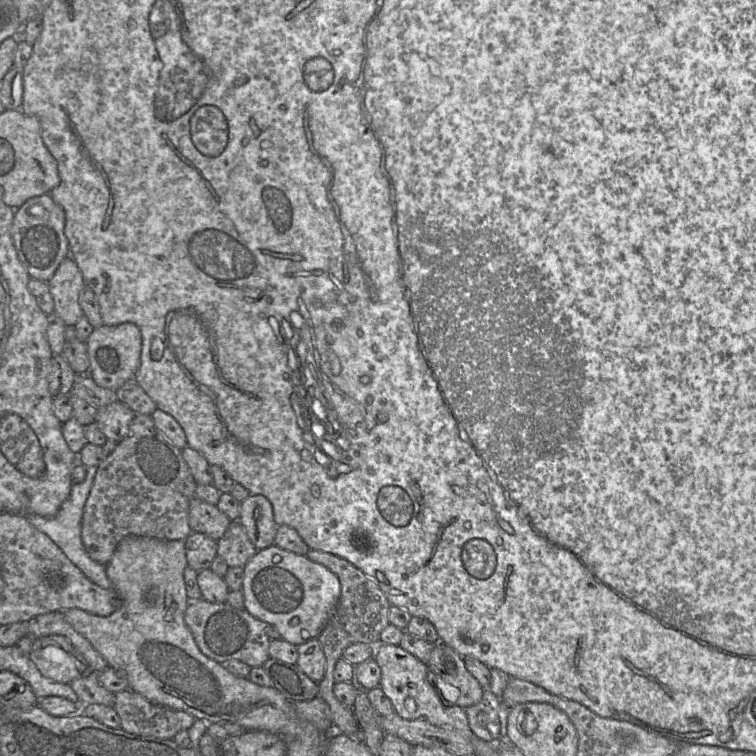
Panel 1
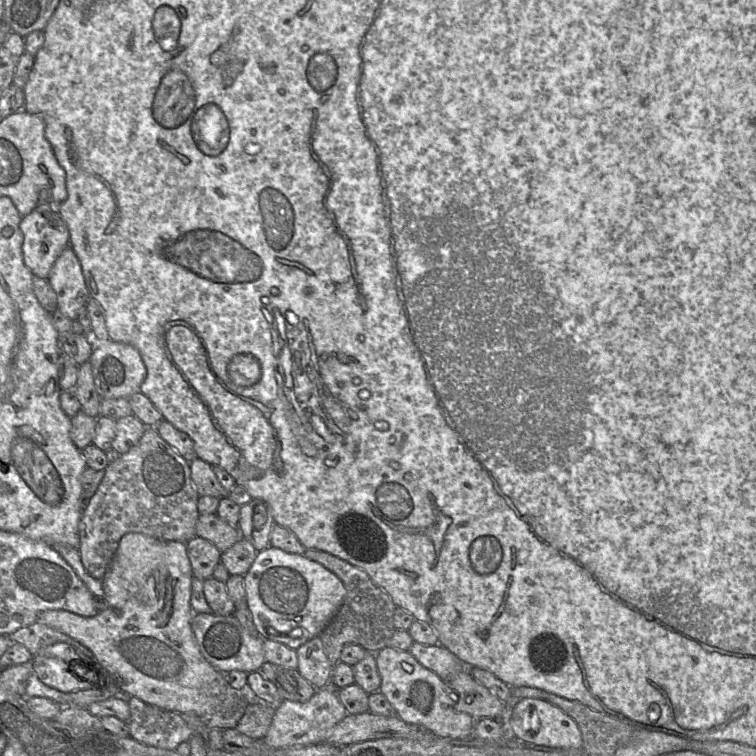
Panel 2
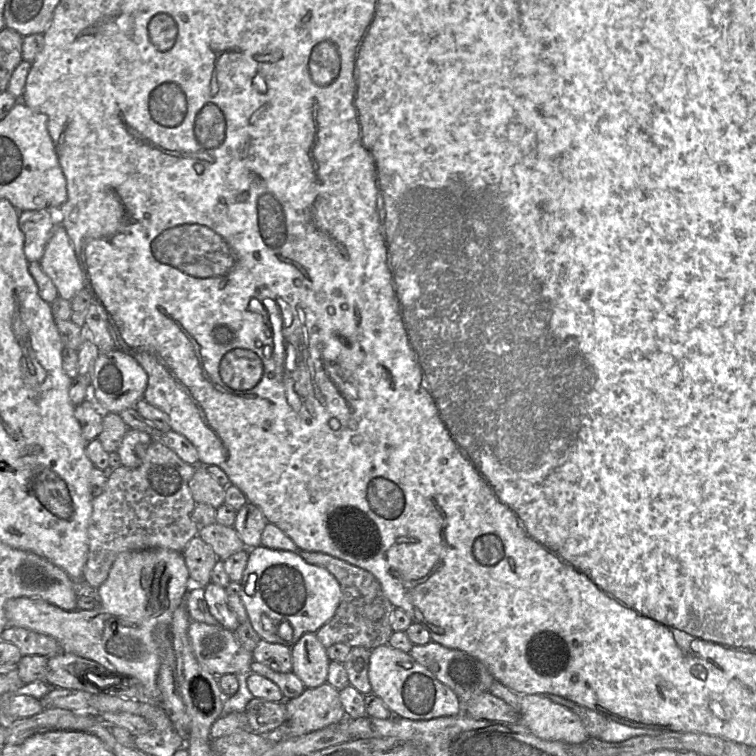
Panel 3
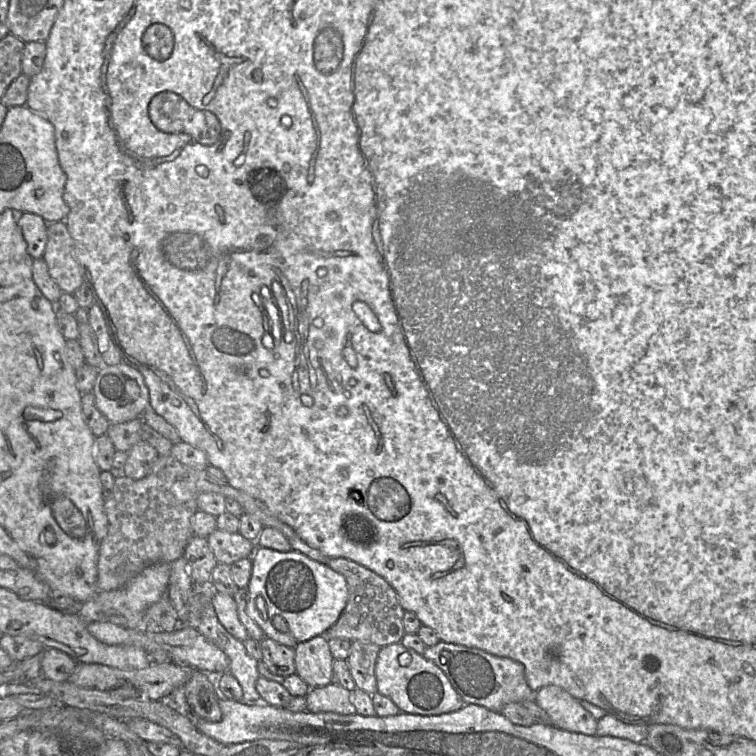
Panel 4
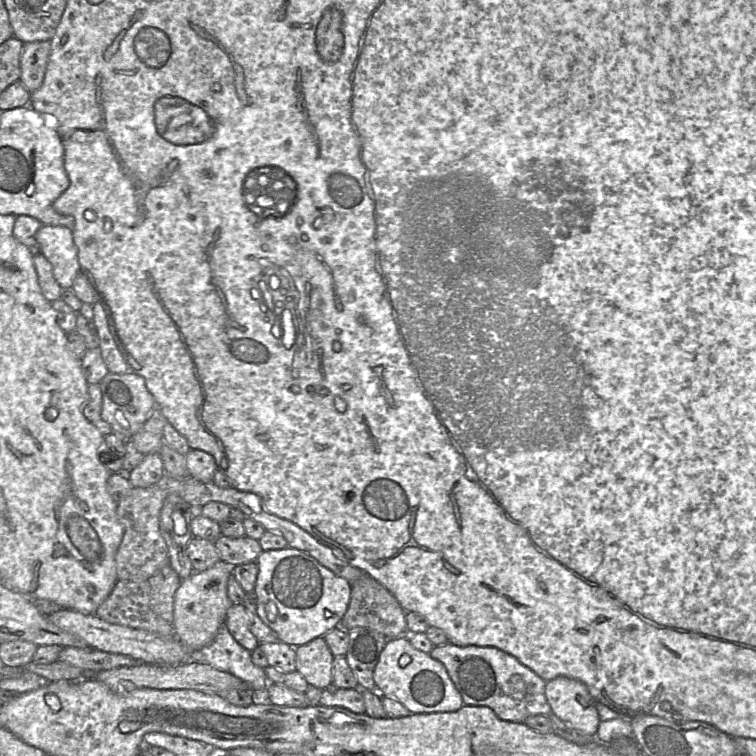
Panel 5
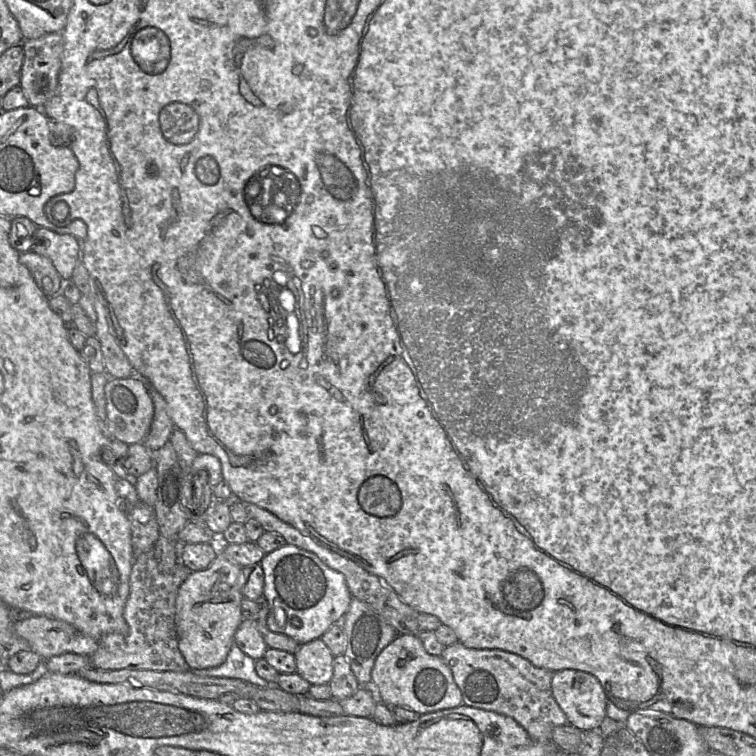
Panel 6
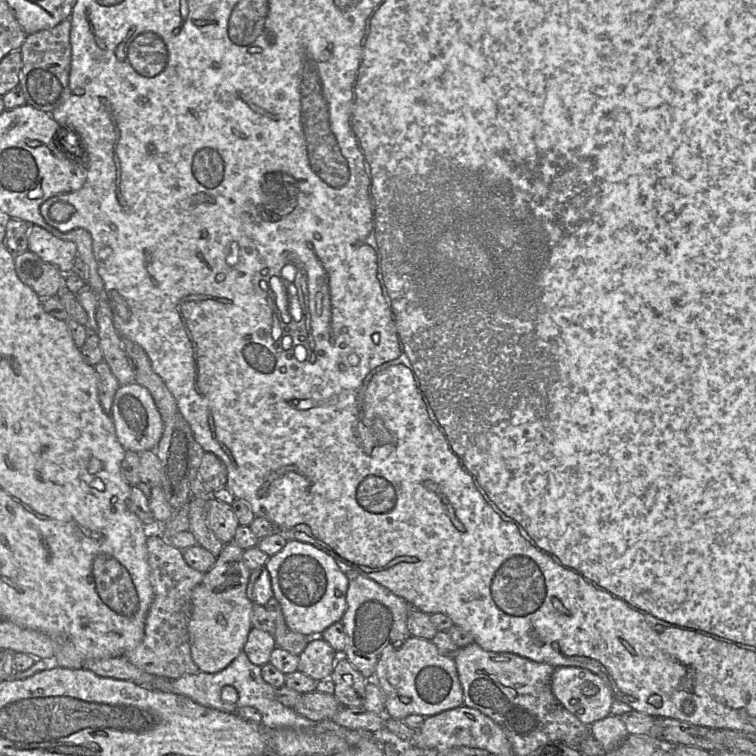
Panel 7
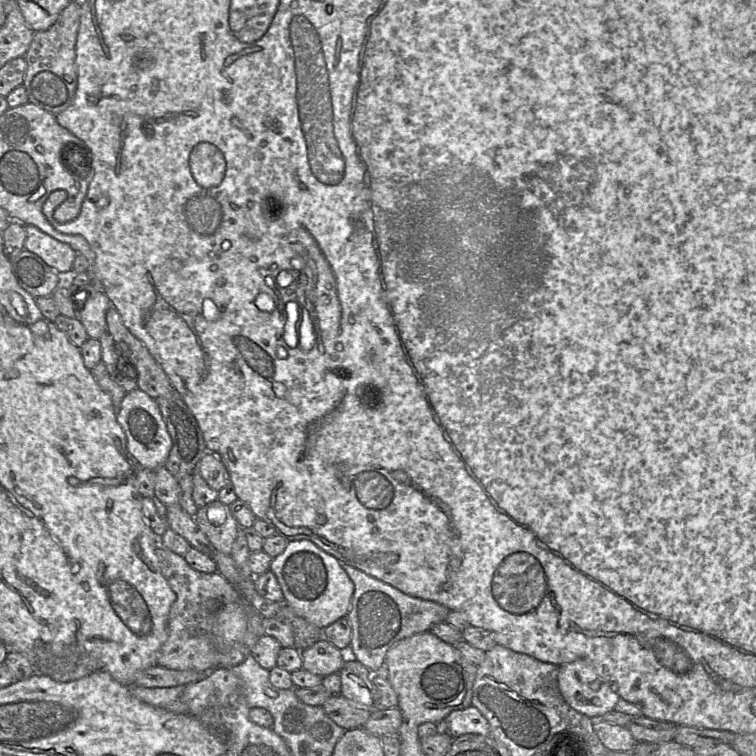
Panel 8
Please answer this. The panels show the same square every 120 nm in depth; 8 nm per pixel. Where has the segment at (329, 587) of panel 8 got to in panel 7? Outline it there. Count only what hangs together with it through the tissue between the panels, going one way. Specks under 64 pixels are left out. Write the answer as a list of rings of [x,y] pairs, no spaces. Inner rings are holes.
[[[289,540],[264,566],[271,577],[273,596],[281,605],[289,629],[317,637],[342,620],[347,609],[349,581],[343,567],[327,552],[310,543]]]

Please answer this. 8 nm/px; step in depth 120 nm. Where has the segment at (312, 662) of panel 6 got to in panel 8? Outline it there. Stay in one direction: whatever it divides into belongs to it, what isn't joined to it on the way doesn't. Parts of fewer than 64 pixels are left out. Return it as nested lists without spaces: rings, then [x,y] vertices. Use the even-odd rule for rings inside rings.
[[[325,639],[301,651],[301,656],[302,668],[322,677],[338,673],[346,661],[346,652]]]

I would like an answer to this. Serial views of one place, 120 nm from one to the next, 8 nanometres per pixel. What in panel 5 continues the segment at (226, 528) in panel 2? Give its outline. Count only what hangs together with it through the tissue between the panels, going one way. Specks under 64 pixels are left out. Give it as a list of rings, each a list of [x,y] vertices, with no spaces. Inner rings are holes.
[[[222,534],[215,540],[220,559],[232,566],[255,562],[263,549],[258,540],[244,535],[241,538],[229,538]]]

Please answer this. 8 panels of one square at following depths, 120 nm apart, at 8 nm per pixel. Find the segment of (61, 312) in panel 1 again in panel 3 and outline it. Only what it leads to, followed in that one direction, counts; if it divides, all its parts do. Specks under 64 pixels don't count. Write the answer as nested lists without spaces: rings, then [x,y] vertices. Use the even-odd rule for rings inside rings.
[[[58,222],[49,238],[40,266],[58,290],[59,297],[71,301],[84,289],[81,267],[65,228]]]

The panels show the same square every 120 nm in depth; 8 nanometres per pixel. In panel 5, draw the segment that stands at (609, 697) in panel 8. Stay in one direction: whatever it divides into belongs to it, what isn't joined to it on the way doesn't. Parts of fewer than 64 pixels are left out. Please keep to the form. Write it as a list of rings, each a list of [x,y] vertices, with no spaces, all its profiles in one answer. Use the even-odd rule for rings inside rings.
[[[559,676],[547,681],[545,696],[552,714],[584,734],[595,736],[600,718],[596,700],[587,686],[574,679]]]

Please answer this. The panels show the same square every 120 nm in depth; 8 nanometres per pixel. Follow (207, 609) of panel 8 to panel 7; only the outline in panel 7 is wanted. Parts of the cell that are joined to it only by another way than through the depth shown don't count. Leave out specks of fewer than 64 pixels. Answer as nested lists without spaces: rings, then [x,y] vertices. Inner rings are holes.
[[[151,533],[146,541],[153,601],[145,619],[144,636],[140,644],[125,657],[137,668],[157,677],[177,679],[199,672],[191,657],[188,621],[191,612],[191,594],[205,573],[191,568],[182,552],[158,534]]]

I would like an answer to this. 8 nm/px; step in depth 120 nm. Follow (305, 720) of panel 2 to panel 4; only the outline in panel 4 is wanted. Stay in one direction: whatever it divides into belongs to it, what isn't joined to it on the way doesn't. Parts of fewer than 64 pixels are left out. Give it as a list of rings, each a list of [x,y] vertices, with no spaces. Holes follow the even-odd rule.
[[[335,683],[310,689],[305,695],[306,710],[312,713],[354,714],[356,709],[350,701],[350,693],[351,691]]]

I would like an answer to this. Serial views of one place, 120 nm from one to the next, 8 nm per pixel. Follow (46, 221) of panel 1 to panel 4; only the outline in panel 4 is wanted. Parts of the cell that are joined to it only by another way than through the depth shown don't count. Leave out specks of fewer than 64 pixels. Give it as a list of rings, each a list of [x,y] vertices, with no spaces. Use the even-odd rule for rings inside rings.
[[[17,213],[17,223],[27,243],[27,251],[33,259],[43,257],[47,242],[47,222],[39,215]]]

